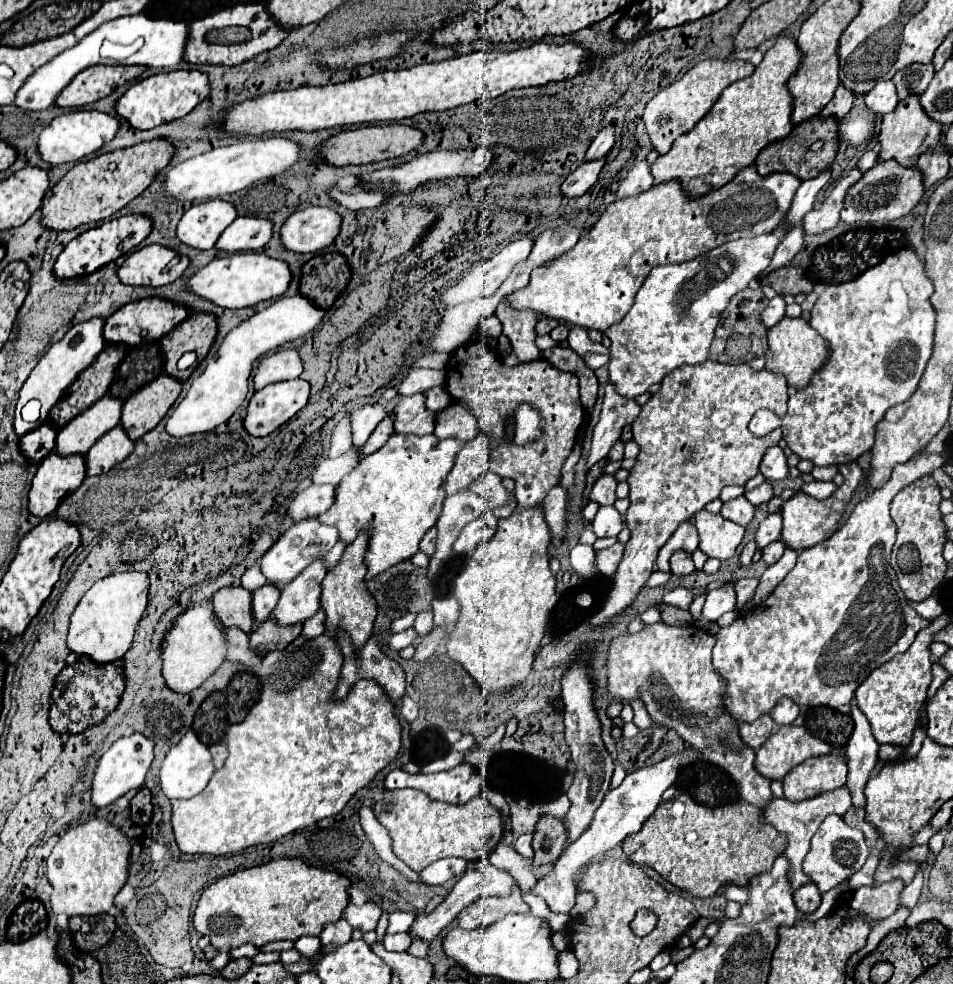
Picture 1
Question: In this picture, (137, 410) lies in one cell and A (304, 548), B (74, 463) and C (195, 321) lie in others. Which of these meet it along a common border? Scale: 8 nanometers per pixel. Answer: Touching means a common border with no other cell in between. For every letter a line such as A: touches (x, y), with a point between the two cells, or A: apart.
A: apart
B: apart
C: touches (172, 377)

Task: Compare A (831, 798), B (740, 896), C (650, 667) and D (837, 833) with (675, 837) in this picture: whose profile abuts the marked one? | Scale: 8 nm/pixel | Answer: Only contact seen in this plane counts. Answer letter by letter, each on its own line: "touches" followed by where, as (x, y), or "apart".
A: touches (776, 830)
B: touches (736, 884)
C: touches (751, 804)
D: apart

